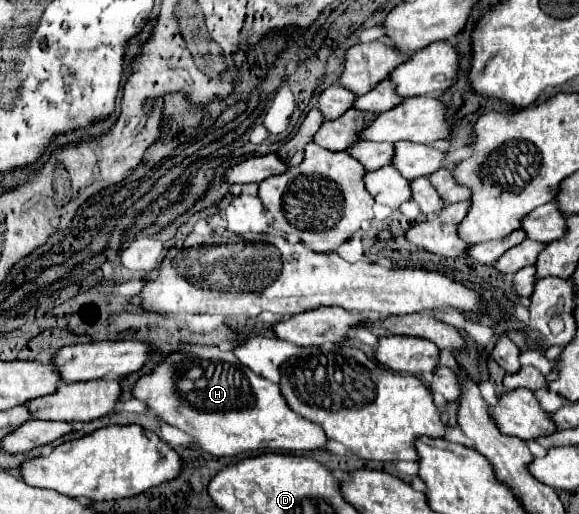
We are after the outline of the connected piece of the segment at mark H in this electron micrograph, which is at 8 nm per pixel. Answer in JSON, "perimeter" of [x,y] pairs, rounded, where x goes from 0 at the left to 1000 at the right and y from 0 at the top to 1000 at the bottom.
{"perimeter":[[[318,667],[307,683],[280,691],[280,702],[263,718],[263,726],[245,730],[231,753],[228,768],[252,784],[256,796],[263,796],[280,819],[304,827],[328,850],[335,850],[339,866],[377,889],[401,889],[411,881],[442,881],[442,877],[480,877],[480,881],[515,881],[515,877],[539,877],[539,874],[560,874],[563,846],[560,839],[511,807],[497,788],[491,784],[491,772],[484,768],[484,753],[453,730],[442,730],[428,714],[421,714],[401,683],[383,683],[370,671],[339,671],[339,667]]]}

